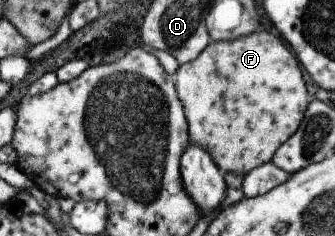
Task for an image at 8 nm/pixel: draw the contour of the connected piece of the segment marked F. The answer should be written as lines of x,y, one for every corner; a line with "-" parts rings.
256,30
256,32
249,34
245,37
240,37
231,41
209,41
209,43
202,49
202,52
194,60
181,64
174,72
173,83
175,86
175,93
180,101
183,115
187,124
187,137
190,145
200,147
205,150
213,160
213,163
219,168
222,174
233,173
242,178
247,172
250,172
253,168
260,165
270,163
275,150
285,140
288,140
292,136
293,132
296,132
304,109
310,101
310,95
306,91
306,84
302,80
302,72
298,68
297,58
288,51
285,42
281,38
277,38
268,32

